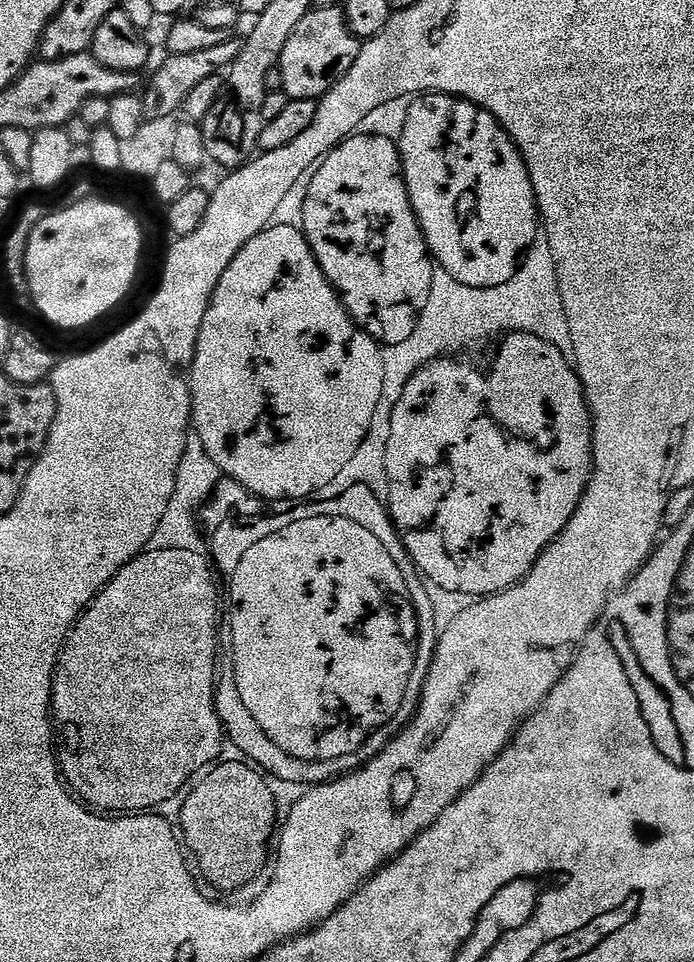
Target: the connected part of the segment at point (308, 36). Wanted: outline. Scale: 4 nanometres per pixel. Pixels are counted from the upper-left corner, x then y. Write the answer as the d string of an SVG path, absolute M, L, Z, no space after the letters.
M343 7L317 8L298 22L294 34L290 34L290 42L286 42L286 50L282 50L282 58L278 67L282 72L284 93L289 100L319 101L325 96L354 66L360 53L361 41L348 28Z

